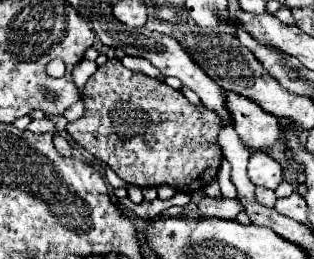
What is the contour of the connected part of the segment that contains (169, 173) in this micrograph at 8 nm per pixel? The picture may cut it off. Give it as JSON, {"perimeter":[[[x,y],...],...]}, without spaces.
{"perimeter":[[[114,58],[100,66],[86,80],[82,88],[82,100],[84,116],[76,122],[68,122],[66,132],[78,146],[86,148],[92,156],[108,164],[126,184],[140,188],[158,188],[166,184],[178,192],[196,192],[206,188],[216,178],[224,160],[218,144],[218,132],[224,128],[224,122],[214,110],[190,104],[180,90],[170,88],[162,80],[132,72],[124,68],[118,58]]]}

